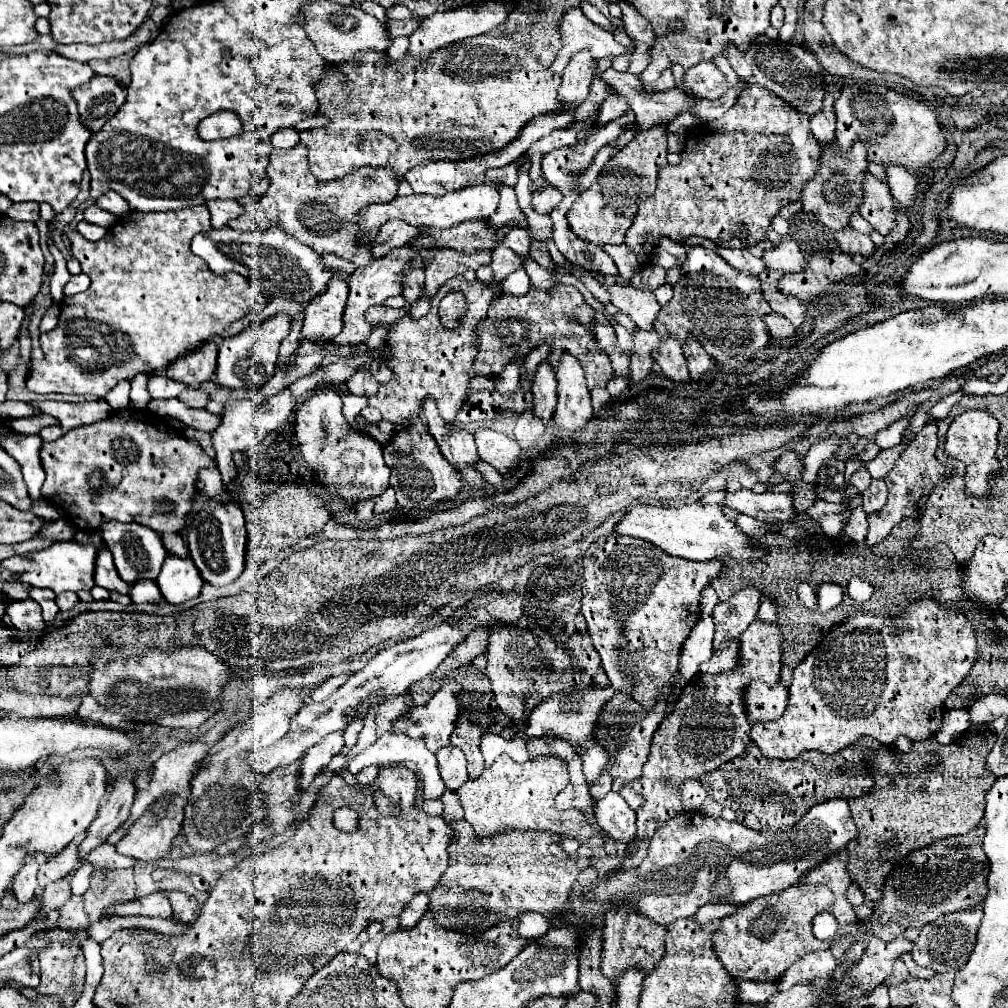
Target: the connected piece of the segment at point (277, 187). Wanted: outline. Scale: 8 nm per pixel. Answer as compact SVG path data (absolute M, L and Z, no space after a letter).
M302 144L288 150L274 148L270 160L270 186L260 198L260 218L254 216L252 206L244 208L244 214L232 220L228 226L234 230L280 226L286 234L294 236L298 242L314 248L316 252L334 252L344 244L344 252L334 252L356 266L370 262L370 250L360 250L356 246L356 212L364 206L390 202L396 198L396 188L400 176L390 168L360 168L340 180L318 182L308 166L308 152Z

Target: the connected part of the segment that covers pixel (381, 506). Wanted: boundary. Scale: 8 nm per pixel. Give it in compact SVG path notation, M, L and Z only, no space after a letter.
M388 488L384 490L378 498L376 498L376 506L374 506L374 512L388 512L388 510L394 510L396 508L396 498L394 498L394 488Z

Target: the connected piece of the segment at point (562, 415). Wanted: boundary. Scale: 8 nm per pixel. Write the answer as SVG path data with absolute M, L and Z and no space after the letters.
M564 352L554 372L558 380L558 406L554 420L562 428L582 428L592 416L592 398L580 360Z

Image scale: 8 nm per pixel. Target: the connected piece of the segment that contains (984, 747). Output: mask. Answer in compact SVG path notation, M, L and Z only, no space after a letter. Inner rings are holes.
M987 730L981 734L962 735L957 739L950 743L950 746L942 746L936 738L928 738L912 744L912 750L906 754L898 752L896 748L882 748L878 756L872 758L872 772L876 778L874 788L860 798L848 800L858 834L846 846L846 868L854 884L858 884L858 888L864 892L866 904L872 906L884 900L884 880L888 880L888 874L892 874L892 870L900 866L900 858L904 858L904 854L910 854L912 850L912 854L928 854L928 848L924 846L932 846L932 842L940 842L940 838L952 838L952 834L960 834L960 838L964 838L964 834L972 834L972 830L976 830L976 826L982 822L986 808L984 796L996 780L994 774L988 774L985 764L986 757L996 741L996 735ZM934 752L940 756L940 762L936 764L936 768L926 768L926 756Z

